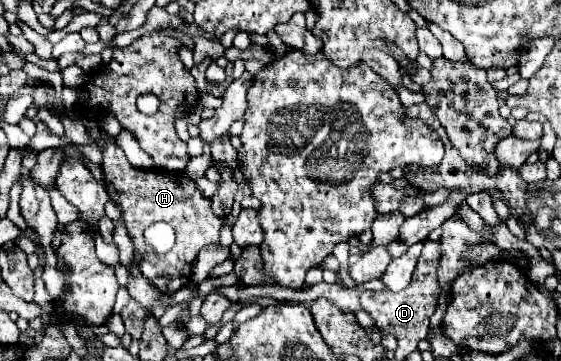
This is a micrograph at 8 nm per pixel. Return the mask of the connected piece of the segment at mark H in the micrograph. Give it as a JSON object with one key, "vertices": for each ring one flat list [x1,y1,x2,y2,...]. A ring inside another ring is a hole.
{"vertices":[[104,133,104,145,102,145,102,173,104,183,108,189,110,199,122,209,122,221,128,227,128,233,136,245,136,253,142,253,140,269,144,277,158,287,160,293,172,295,182,285,190,281,192,263,198,255,198,251,206,245,218,243,222,221,214,215,210,207,210,199,206,199,196,183,182,171,166,171,166,169,138,169,132,167,124,155,124,151,116,145,112,137],[156,221,172,223,176,231,176,245,172,251,164,255,156,255,146,243,144,243,144,229]]}

